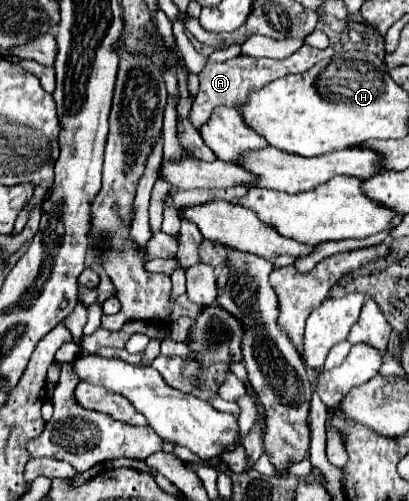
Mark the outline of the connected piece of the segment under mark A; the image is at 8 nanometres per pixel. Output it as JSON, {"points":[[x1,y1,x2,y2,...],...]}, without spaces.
{"points":[[302,45,296,53,292,53,290,57,276,61,276,59,258,59,258,57,246,57,246,55,238,55,232,57,224,63,208,63,200,73,200,91,192,101,192,109,188,113,188,121,192,123,194,129,198,129,198,125,204,125,210,119,210,113,214,107,218,105,234,105,238,109,242,109,242,105,248,101,248,95,252,89,262,89,264,85,268,85,270,81,276,81,278,77,284,77,288,73,304,73,306,69,310,69,314,63,332,57,332,49,312,49,308,45]]}

